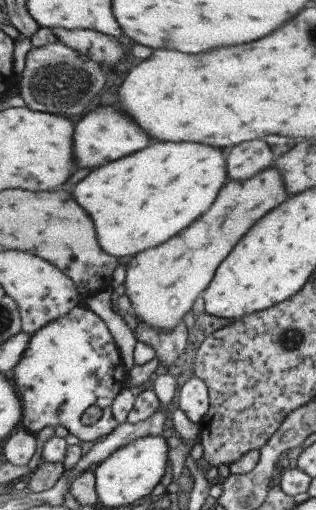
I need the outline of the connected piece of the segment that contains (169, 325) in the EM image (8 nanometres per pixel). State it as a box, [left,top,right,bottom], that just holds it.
[124,168,290,332]

